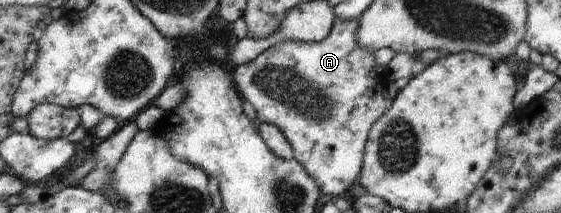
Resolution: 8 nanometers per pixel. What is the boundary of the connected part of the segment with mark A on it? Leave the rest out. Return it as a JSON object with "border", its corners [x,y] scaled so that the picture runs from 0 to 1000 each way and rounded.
{"border":[[[604,80],[595,85],[595,108],[588,164],[579,188],[545,202],[533,192],[506,192],[487,211],[462,263],[456,263],[446,296],[426,305],[412,319],[414,371],[421,427],[424,432],[430,469],[440,469],[458,531],[456,573],[480,577],[490,587],[508,634],[512,667],[519,681],[524,714],[524,742],[537,779],[549,808],[554,836],[565,859],[569,892],[574,906],[586,911],[586,920],[608,920],[622,897],[629,869],[636,864],[638,826],[642,822],[647,779],[647,718],[649,685],[654,667],[658,615],[665,577],[683,545],[684,526],[692,521],[697,498],[697,474],[684,446],[686,418],[693,394],[693,333],[690,310],[679,310],[668,286],[667,244],[658,244],[638,211],[638,178],[635,174],[638,122],[642,103],[636,89],[610,89]]]}

